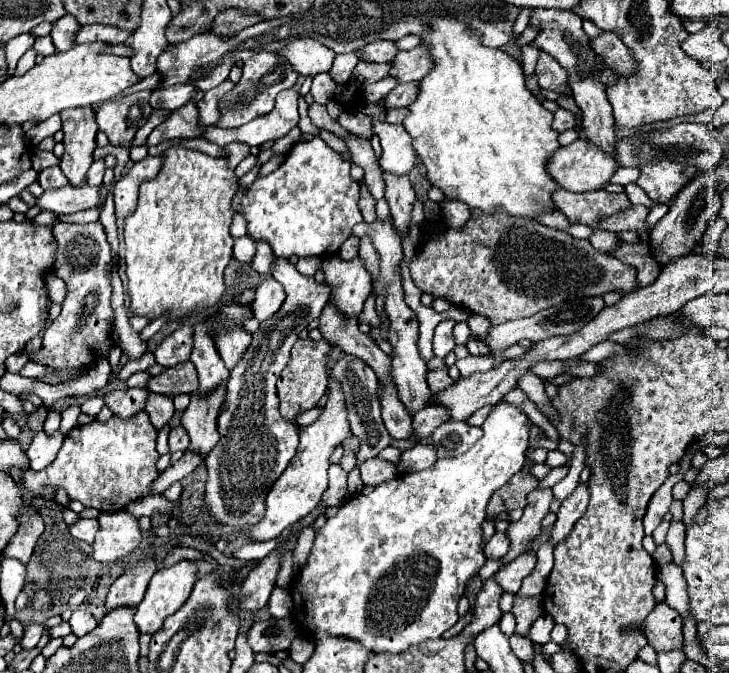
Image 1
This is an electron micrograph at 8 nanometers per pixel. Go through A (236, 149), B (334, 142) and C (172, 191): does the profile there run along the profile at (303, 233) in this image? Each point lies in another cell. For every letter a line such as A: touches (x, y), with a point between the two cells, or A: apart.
A: apart
B: touches (334, 150)
C: touches (231, 199)

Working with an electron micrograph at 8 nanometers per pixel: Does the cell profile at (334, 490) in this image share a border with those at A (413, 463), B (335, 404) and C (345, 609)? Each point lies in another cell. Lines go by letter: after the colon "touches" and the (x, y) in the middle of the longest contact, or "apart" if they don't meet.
A: apart
B: touches (327, 480)
C: touches (345, 500)

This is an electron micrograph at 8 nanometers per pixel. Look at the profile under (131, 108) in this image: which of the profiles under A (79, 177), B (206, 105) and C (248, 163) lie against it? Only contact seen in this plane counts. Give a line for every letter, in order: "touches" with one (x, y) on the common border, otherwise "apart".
A: touches (96, 122)
B: apart
C: apart

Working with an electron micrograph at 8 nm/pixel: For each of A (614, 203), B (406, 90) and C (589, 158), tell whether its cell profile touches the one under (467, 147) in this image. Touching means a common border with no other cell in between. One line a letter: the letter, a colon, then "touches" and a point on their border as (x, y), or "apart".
A: touches (552, 199)
B: touches (415, 94)
C: touches (546, 169)

